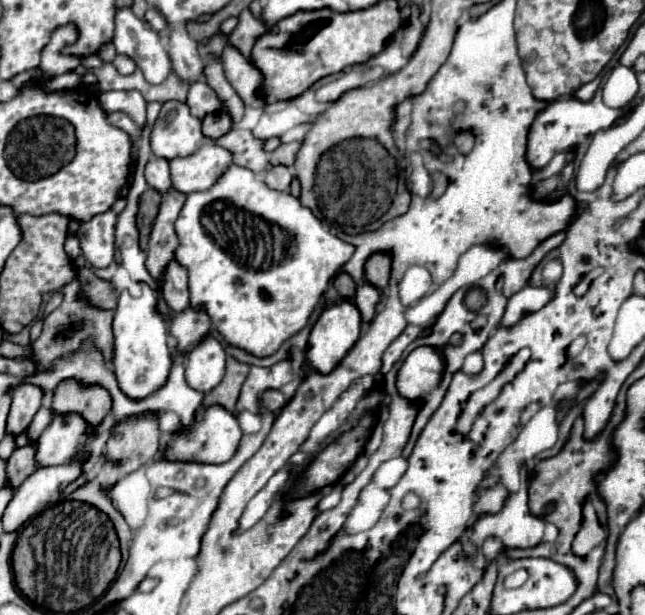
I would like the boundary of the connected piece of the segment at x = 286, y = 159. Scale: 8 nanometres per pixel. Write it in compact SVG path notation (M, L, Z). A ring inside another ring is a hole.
M302 142L282 144L280 148L276 148L276 150L272 152L270 164L272 164L272 166L278 166L278 164L282 164L282 166L292 166L292 164L294 164L294 158L296 158L296 152L298 152L300 146L302 146Z

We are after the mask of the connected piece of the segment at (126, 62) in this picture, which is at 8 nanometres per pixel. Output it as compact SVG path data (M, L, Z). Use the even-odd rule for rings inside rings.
M116 54L116 58L114 58L112 64L116 66L116 70L118 70L120 74L132 74L134 68L136 68L134 60L130 60L130 56L122 56L122 54Z

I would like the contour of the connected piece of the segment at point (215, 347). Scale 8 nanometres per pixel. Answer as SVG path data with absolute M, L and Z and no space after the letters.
M206 336L188 356L186 356L186 382L198 392L210 392L224 376L226 352L220 342Z

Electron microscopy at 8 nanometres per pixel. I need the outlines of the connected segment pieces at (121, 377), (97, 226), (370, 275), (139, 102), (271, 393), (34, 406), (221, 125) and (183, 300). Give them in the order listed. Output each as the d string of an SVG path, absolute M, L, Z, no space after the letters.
M142 284L142 294L138 298L124 290L114 314L114 374L120 390L130 400L144 400L150 392L156 392L166 384L170 368L172 354L168 350L168 328L156 310L156 292L148 284Z
M118 198L110 212L98 214L86 224L80 224L78 240L82 246L82 254L94 268L106 268L114 260L114 226L124 206L126 198Z
M372 254L366 262L366 280L384 290L390 282L390 256L388 254Z
M130 90L130 92L102 92L98 96L102 108L106 112L112 112L112 108L118 108L126 112L142 130L146 126L146 100L142 98L140 92Z
M268 390L268 392L264 392L262 402L264 402L264 408L268 408L270 412L276 412L276 410L280 410L286 404L284 394L280 390Z
M20 384L14 392L14 400L10 406L10 416L6 422L6 434L20 436L28 424L32 422L34 414L38 412L42 402L42 390L30 384Z
M220 110L216 114L208 114L204 118L204 122L202 122L204 136L206 138L212 138L212 140L224 136L228 132L228 128L230 128L230 114L224 112L224 110Z
M172 262L164 270L162 294L164 294L164 300L170 304L170 308L176 314L190 306L190 300L188 300L188 272L178 262Z

